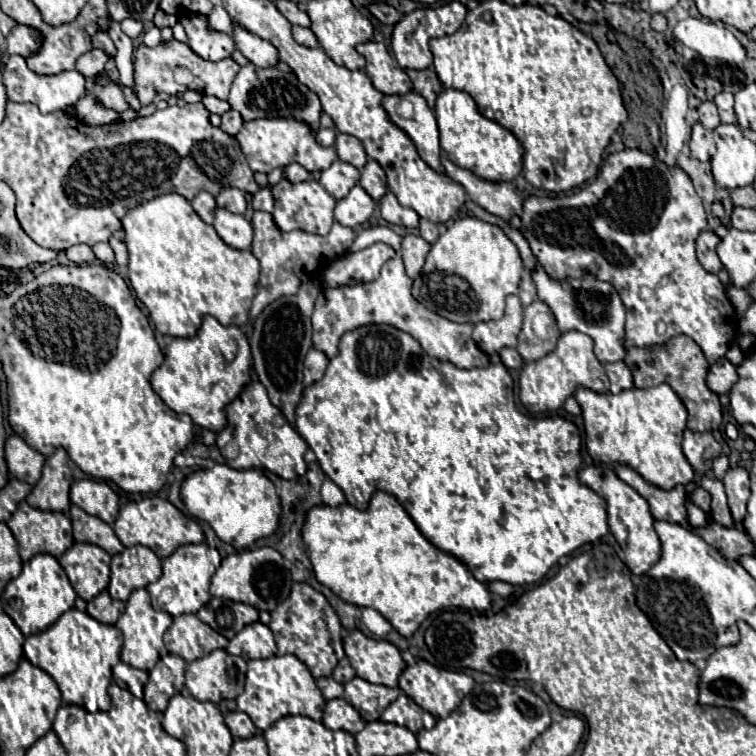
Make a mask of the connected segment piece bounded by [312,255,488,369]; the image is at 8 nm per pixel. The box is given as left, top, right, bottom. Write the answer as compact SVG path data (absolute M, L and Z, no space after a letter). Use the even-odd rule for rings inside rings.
M400 255L388 259L378 279L370 283L326 287L326 291L320 291L312 313L312 327L314 327L312 347L322 351L328 359L332 359L338 355L338 341L344 333L364 325L384 325L384 323L410 333L414 339L418 339L422 349L438 361L450 361L462 369L488 367L488 355L482 353L472 341L470 323L448 321L412 297L412 279L406 275L404 261Z

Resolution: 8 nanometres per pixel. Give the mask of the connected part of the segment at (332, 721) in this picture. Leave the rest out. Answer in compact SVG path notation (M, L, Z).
M332 699L326 703L322 723L332 731L346 731L352 735L362 731L366 725L366 721L360 717L360 713L344 699Z

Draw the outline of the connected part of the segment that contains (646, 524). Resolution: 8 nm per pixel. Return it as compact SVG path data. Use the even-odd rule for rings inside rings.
M610 465L582 467L578 477L580 477L580 483L584 483L594 493L598 493L600 497L606 499L608 525L610 525L612 535L616 537L616 541L620 543L620 547L626 553L626 565L630 567L630 571L634 575L644 575L652 565L656 565L660 561L660 555L662 555L662 545L654 531L654 517L650 513L648 501L640 493L636 493L632 487L628 487L622 479L618 479L618 475L614 473L614 469Z

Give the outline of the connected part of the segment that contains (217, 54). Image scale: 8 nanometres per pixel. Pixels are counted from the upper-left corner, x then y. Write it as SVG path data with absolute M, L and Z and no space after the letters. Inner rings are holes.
M188 15L182 17L180 23L186 29L188 35L188 45L190 49L200 55L206 61L222 61L226 57L232 55L232 51L236 49L232 43L232 37L220 31L214 31L208 27L206 19L200 15Z

